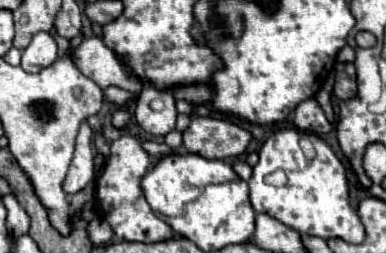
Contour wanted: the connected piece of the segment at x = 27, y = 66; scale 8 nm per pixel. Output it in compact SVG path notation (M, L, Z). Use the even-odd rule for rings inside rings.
M38 33L32 43L22 51L22 69L28 73L38 73L58 59L58 47L50 33Z

